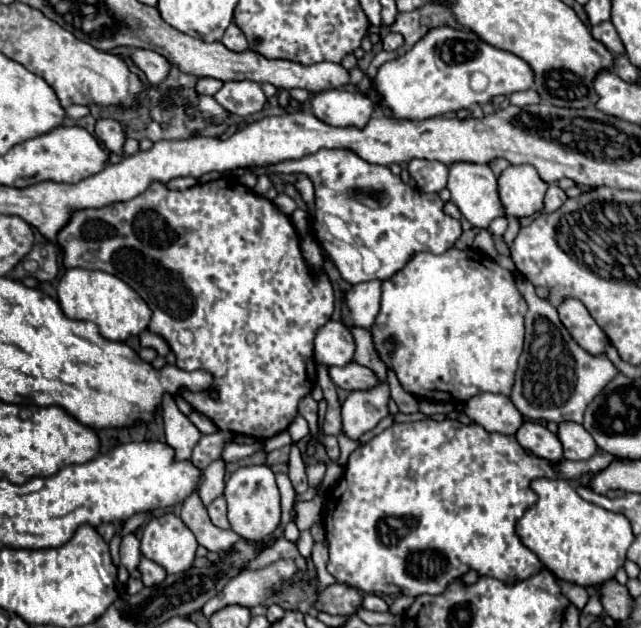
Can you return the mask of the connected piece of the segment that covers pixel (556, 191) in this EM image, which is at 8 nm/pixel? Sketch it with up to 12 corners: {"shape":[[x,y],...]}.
{"shape":[[556,183],[548,185],[544,209],[540,213],[556,211],[566,193]]}

